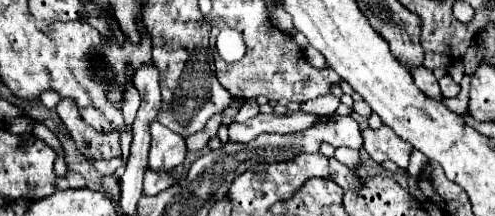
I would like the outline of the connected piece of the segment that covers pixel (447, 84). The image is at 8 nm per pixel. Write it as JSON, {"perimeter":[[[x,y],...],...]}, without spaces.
{"perimeter":[[[447,74],[447,76],[443,76],[441,80],[439,80],[439,86],[441,86],[441,92],[443,92],[443,96],[445,98],[453,98],[453,96],[457,96],[459,94],[459,90],[461,90],[461,86],[459,84],[455,84],[453,80],[451,80],[451,76]]]}

